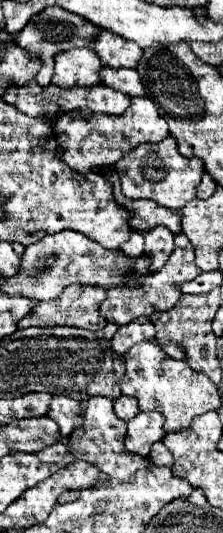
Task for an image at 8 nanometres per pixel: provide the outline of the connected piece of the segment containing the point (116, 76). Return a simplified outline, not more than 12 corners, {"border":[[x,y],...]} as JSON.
{"border":[[104,68],[104,84],[128,96],[146,96],[134,68]]}

